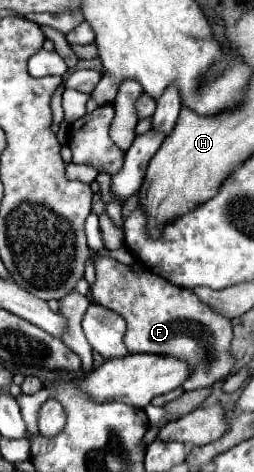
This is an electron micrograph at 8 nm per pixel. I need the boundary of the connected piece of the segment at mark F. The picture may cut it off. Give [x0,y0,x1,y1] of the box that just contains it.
[91,257,233,391]

